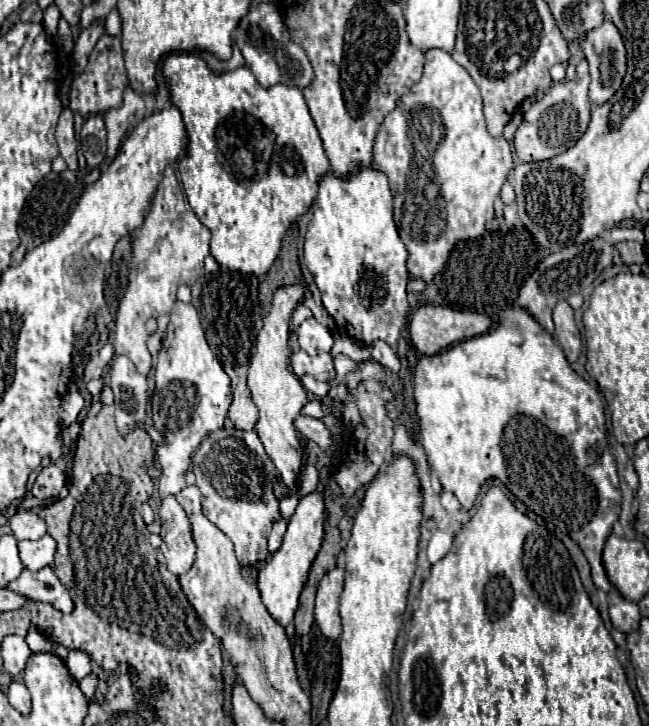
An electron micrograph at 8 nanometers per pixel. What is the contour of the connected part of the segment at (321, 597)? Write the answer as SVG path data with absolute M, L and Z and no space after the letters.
M331 569L317 587L315 599L315 621L321 633L329 639L337 639L341 633L341 617L339 617L339 595L343 587L343 569Z

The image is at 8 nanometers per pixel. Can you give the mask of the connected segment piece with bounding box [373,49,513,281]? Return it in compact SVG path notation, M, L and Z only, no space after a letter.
M441 49L425 51L423 77L385 117L375 137L373 163L389 177L395 197L395 223L409 251L409 277L421 277L425 281L431 281L435 273L443 271L445 261L457 241L477 239L483 235L485 223L495 217L493 201L513 167L509 143L503 137L493 139L485 129L479 87L473 83L469 73Z

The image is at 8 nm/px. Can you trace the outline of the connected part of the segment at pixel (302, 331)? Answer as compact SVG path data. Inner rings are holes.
M315 317L305 319L297 329L297 343L303 351L307 351L309 355L321 353L321 351L329 351L333 345L333 337L329 333L327 327L323 327Z

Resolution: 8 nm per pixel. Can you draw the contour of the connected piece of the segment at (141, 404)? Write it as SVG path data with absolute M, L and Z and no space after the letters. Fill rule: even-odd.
M127 355L113 357L111 369L109 369L109 387L115 393L117 427L121 427L121 431L129 431L131 427L141 425L143 419L147 417L147 377L137 371L135 363Z

